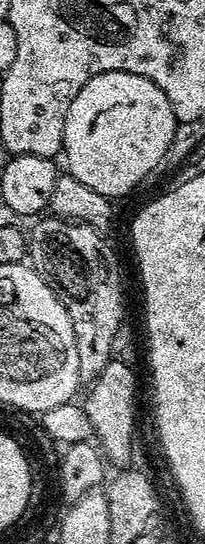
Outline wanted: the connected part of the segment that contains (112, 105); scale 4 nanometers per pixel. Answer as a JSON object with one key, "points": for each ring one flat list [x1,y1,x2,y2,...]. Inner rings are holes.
{"points":[[112,71,92,75,79,89,79,97,71,101,71,109,67,109,65,122,65,141,63,144,63,160,68,174,75,176,87,189,95,189,95,193,105,195,111,201,117,201,120,195,133,191,153,170,165,162,165,154,175,137,178,122,171,109,171,101,147,77,135,73]]}

